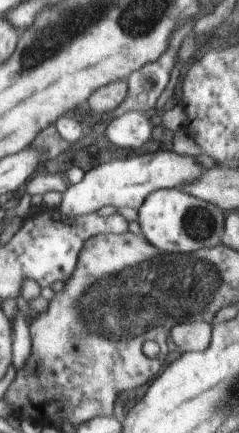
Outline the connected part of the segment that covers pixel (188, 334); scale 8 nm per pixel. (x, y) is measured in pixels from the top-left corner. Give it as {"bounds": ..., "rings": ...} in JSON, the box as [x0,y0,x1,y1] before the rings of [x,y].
{"bounds":[173,320,212,353],"rings":[[[187,320],[173,326],[173,344],[180,353],[202,352],[207,349],[211,338],[212,323],[202,320]]]}

